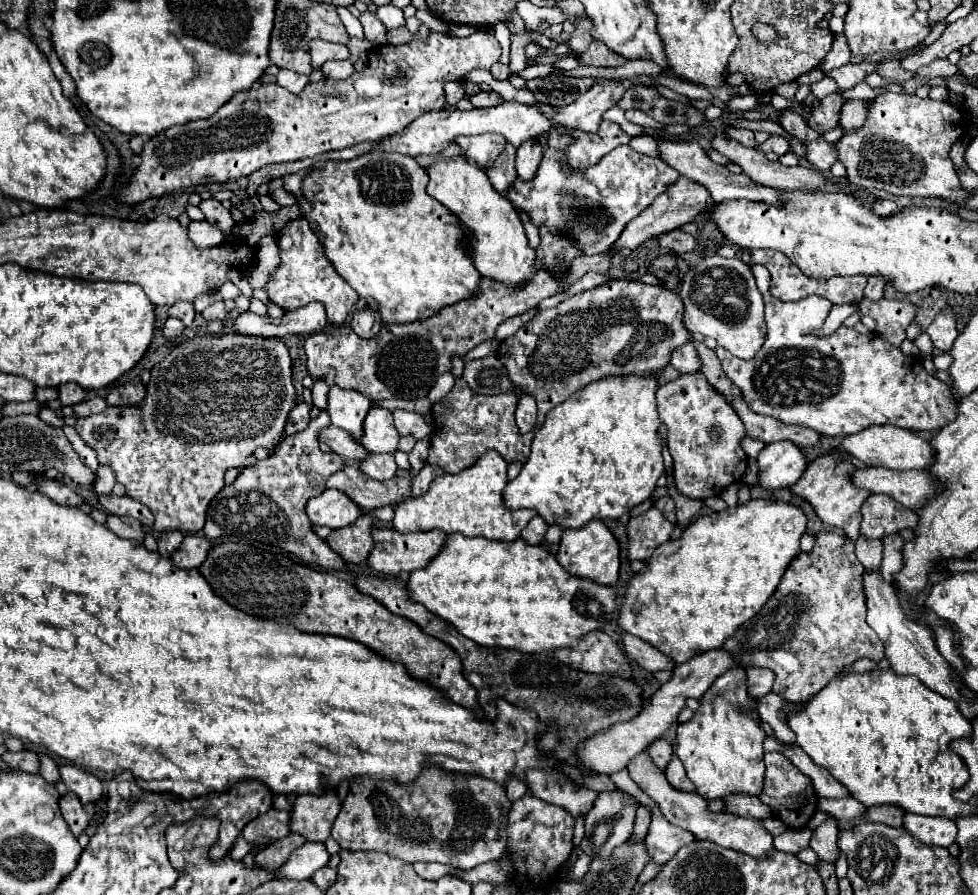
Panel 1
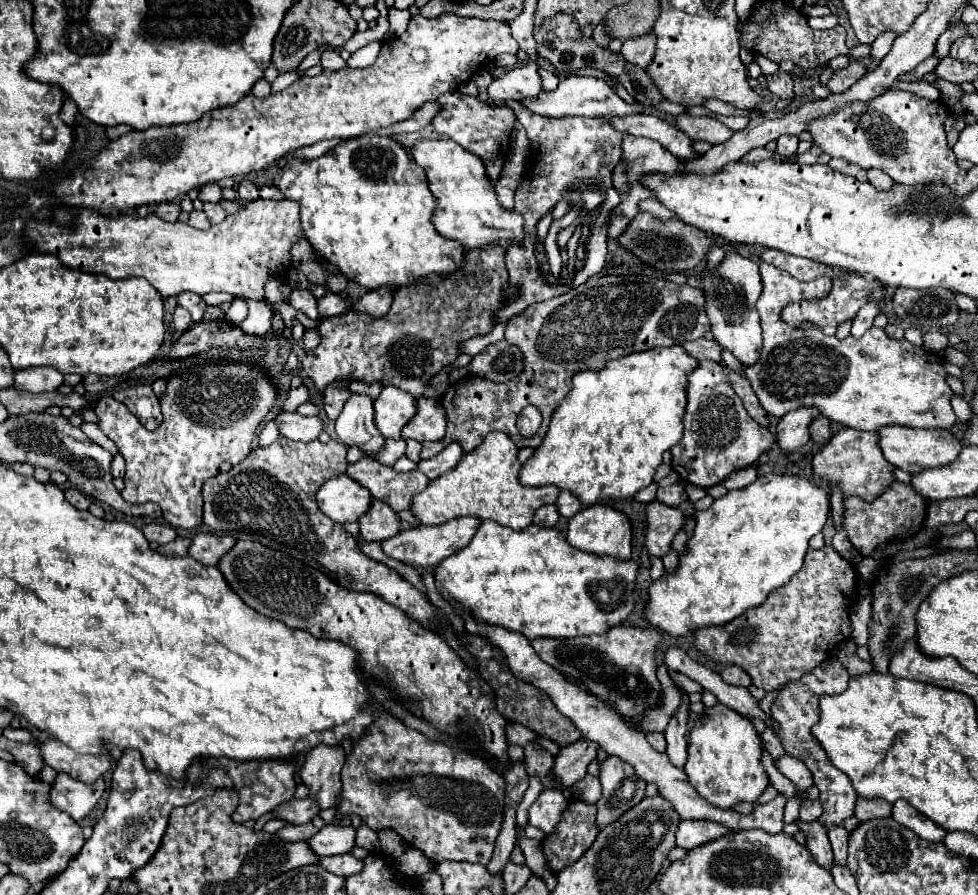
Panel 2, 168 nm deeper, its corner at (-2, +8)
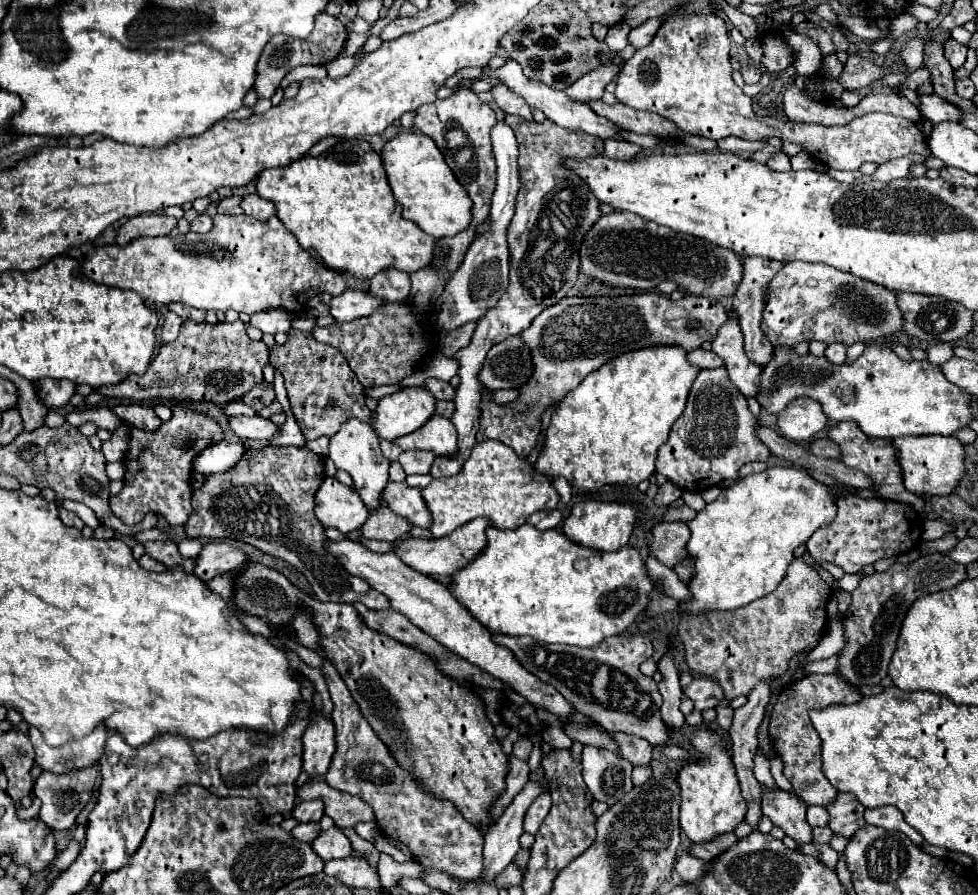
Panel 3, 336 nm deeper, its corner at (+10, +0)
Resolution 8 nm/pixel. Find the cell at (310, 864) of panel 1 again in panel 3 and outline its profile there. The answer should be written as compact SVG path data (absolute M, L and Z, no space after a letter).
M329 828L327 832L321 832L313 842L311 848L315 854L323 860L333 860L333 858L347 858L351 854L351 842L347 836L337 828Z

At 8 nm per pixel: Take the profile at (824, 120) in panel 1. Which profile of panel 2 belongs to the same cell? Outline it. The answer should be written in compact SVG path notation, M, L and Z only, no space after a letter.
M851 60L845 68L841 68L833 74L833 78L827 82L827 86L833 94L841 94L847 88L851 88L865 72L867 72L867 66L861 60Z

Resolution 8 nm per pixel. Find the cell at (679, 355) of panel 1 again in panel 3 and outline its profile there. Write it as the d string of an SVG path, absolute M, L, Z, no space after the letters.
M697 348L693 352L687 354L687 360L693 362L695 366L701 366L701 368L717 368L717 366L723 366L721 358L717 354L713 354L711 350L703 350L703 348Z

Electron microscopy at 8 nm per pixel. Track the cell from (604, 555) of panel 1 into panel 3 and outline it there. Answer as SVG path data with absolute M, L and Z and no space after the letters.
M587 500L573 506L569 518L563 522L561 528L563 528L563 534L575 544L581 544L585 548L593 548L599 552L611 552L627 544L633 524L635 524L635 510L631 508L631 504Z

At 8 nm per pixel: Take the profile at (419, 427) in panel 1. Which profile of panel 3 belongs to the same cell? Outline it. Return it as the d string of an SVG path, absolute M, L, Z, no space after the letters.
M431 416L421 428L409 436L401 436L395 444L403 450L429 450L435 456L453 456L457 452L457 432L443 416Z

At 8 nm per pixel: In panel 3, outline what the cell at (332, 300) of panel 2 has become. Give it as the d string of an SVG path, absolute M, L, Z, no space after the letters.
M345 290L343 294L339 294L331 300L329 314L337 322L351 322L355 318L373 314L373 310L377 310L377 306L381 306L381 304L383 304L383 300L377 300L377 298L369 296L367 292Z

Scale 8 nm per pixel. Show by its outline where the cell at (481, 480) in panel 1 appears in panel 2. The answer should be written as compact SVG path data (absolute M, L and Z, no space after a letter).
M491 432L483 444L465 454L457 468L431 480L429 486L413 498L411 512L423 524L445 524L459 516L475 516L481 520L495 520L501 526L523 530L533 522L533 514L543 504L553 504L561 490L557 486L529 488L519 482L521 462L517 460L519 448L505 432Z

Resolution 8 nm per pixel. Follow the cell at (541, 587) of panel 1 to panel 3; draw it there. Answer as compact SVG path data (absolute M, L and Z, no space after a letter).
M523 524L517 530L487 530L487 546L477 554L469 566L459 568L449 582L453 598L465 606L475 620L479 620L493 634L531 636L549 644L597 646L601 640L621 634L637 614L647 606L647 594L653 590L647 578L645 562L631 546L619 552L597 552L569 542L559 530L537 530Z

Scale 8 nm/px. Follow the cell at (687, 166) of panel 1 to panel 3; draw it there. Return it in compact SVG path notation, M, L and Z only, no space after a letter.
M507 60L499 70L485 68L485 74L489 74L489 76L497 78L499 82L507 84L515 94L523 96L525 102L529 102L529 106L539 108L549 120L553 120L555 124L559 124L559 126L563 126L563 128L567 128L567 130L571 130L571 132L585 132L585 134L589 134L589 136L603 138L603 140L607 140L607 138L623 140L623 138L619 136L619 126L617 126L617 124L613 124L611 120L607 120L607 118L595 114L587 104L569 102L569 98L565 98L565 92L557 92L557 90L553 90L553 88L549 88L549 86L541 84L541 82L533 82L533 80L525 78L523 72L521 72L521 66L517 66L515 60Z

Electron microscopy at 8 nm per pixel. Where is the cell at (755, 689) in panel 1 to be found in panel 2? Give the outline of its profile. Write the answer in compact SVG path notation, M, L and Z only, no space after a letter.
M727 666L727 668L723 668L721 670L721 678L723 678L723 682L733 684L733 686L745 686L745 688L751 686L749 674L743 668L739 668L739 666Z

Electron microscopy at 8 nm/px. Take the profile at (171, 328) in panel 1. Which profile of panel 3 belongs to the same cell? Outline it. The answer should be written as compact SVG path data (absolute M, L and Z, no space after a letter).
M167 312L165 316L165 324L161 328L161 340L163 342L173 342L179 334L179 326L181 326L181 318L173 312Z

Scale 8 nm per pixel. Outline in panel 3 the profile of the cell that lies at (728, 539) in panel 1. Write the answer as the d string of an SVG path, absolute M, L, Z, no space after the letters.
M773 466L773 468L767 468L767 470L761 472L761 474L751 474L751 476L743 478L743 480L735 482L733 486L725 488L717 500L709 502L701 512L697 512L697 516L695 516L691 522L687 522L687 526L689 526L689 530L691 530L691 538L689 538L689 542L687 542L687 550L689 550L691 558L693 558L693 562L695 562L695 574L693 574L693 582L687 584L689 592L691 592L691 598L679 602L679 610L681 610L681 612L691 612L691 614L703 614L703 612L709 612L709 610L725 612L725 610L737 610L737 608L741 608L741 606L751 604L751 602L757 600L757 598L767 596L767 594L773 592L773 590L779 586L779 582L783 580L785 570L787 570L789 562L793 560L793 550L795 550L797 546L805 544L805 542L811 538L811 534L813 534L819 526L829 524L829 522L835 518L835 514L837 514L837 506L835 506L833 496L829 494L829 488L827 488L825 484L813 480L813 478L809 476L809 472L801 472L801 470L797 470L797 468Z

